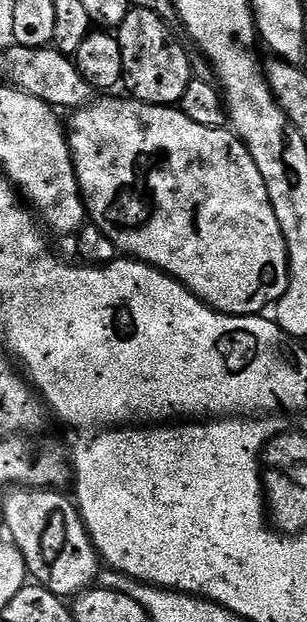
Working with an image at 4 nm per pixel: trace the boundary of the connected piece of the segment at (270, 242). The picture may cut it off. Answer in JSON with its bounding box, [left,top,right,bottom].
[69,96,291,315]

